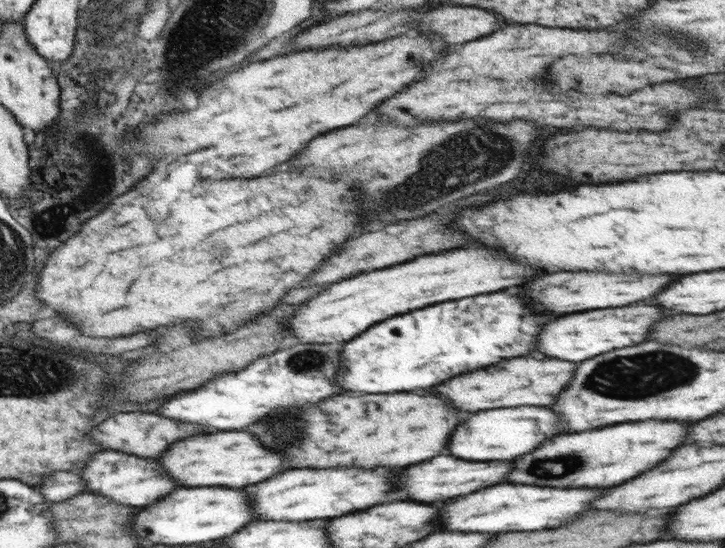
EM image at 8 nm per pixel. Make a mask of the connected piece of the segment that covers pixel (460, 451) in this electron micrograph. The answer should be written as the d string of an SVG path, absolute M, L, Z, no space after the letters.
M522 406L522 408L496 408L486 412L476 412L466 422L458 424L454 436L450 436L448 452L456 458L472 458L476 462L486 460L514 460L526 452L532 452L542 440L562 434L556 426L558 416L546 408Z

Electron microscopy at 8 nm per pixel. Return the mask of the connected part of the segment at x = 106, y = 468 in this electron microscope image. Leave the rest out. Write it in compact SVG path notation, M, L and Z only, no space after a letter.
M102 450L94 453L94 456L75 472L87 484L87 490L92 494L105 496L118 504L147 507L164 499L168 492L172 492L172 488L176 488L170 476L156 462L157 459L138 458L118 450Z

